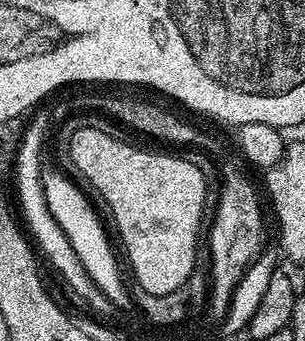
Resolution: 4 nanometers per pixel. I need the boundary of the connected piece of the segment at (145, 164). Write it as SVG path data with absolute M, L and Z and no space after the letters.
M85 128L79 129L72 136L69 143L69 152L72 154L73 163L81 174L93 182L95 187L94 195L100 197L107 203L107 208L111 211L111 216L115 219L115 228L119 231L118 239L125 243L126 249L129 250L129 261L132 262L132 272L134 283L139 284L144 290L149 290L151 296L165 296L170 292L180 291L184 287L183 283L191 276L191 271L195 268L195 247L199 244L199 223L203 220L203 207L207 204L209 193L205 186L205 178L201 178L201 170L193 166L193 162L186 155L184 156L166 156L163 150L158 150L152 155L143 156L142 151L136 151L131 148L130 143L121 141L117 137L111 137L109 133L101 129Z

